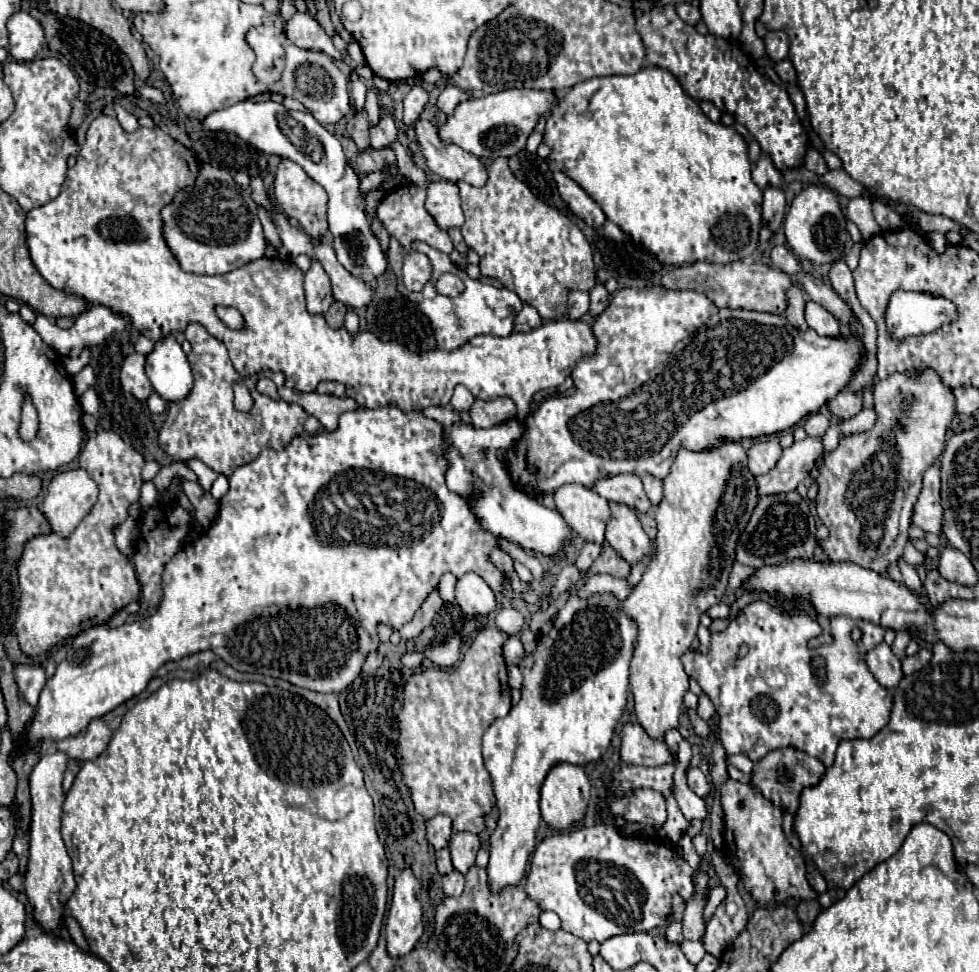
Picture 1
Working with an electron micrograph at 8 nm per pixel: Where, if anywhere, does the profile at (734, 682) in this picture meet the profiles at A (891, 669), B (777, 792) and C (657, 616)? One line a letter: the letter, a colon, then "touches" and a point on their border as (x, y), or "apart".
A: touches (871, 671)
B: touches (795, 749)
C: touches (682, 664)

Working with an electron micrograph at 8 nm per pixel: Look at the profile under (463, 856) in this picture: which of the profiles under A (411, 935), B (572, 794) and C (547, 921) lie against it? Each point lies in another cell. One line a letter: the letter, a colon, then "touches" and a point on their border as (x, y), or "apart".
A: apart
B: apart
C: apart

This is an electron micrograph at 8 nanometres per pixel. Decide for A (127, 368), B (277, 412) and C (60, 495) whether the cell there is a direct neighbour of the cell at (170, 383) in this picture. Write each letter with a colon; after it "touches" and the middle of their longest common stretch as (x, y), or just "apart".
A: touches (147, 374)
B: touches (192, 382)
C: apart

